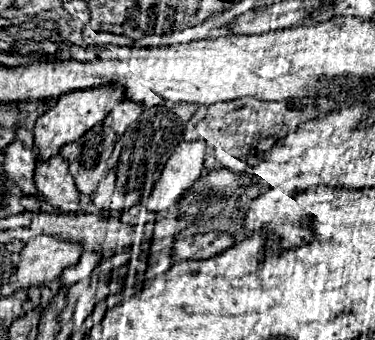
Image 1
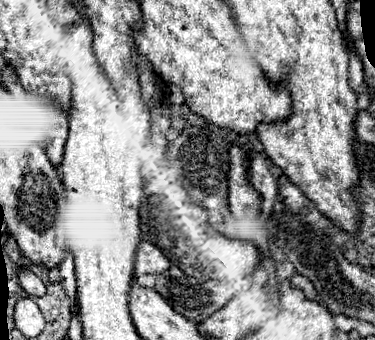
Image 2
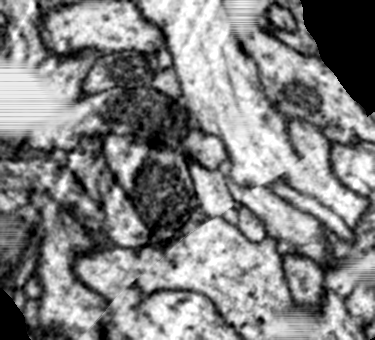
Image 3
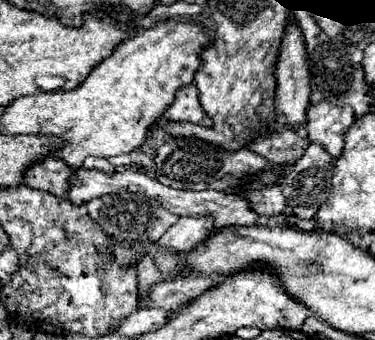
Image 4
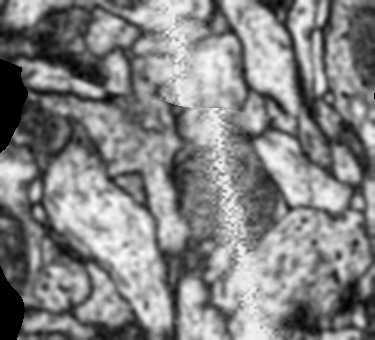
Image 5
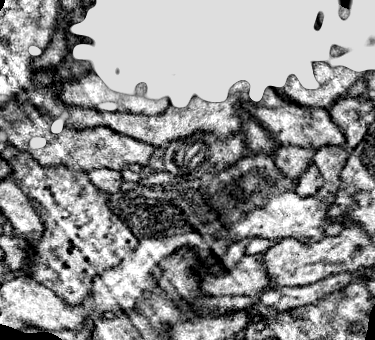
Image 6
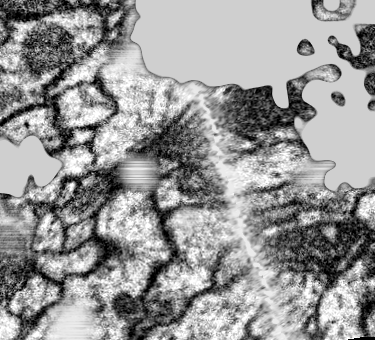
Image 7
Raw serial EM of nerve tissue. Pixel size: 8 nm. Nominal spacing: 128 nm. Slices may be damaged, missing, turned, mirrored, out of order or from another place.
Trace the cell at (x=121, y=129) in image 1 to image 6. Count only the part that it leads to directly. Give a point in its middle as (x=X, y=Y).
(x=290, y=159)

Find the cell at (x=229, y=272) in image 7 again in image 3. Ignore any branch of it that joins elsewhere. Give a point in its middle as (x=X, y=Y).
(x=124, y=227)

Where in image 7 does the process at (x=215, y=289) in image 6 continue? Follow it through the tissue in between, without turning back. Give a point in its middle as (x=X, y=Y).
(x=80, y=108)

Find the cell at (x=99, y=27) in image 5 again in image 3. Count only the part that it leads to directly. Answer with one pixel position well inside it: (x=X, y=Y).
(x=56, y=82)

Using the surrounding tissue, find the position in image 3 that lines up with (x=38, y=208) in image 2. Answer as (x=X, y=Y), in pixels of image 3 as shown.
(x=302, y=92)

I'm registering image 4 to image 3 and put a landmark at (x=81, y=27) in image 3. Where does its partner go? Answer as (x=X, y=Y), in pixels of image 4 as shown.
(x=367, y=178)

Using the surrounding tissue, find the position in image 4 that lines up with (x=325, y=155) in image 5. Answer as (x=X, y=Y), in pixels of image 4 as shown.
(x=198, y=288)

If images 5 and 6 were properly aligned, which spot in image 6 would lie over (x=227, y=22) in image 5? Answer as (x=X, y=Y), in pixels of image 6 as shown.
(x=308, y=243)

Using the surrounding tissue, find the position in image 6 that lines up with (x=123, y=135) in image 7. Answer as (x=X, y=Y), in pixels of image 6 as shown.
(x=251, y=231)

